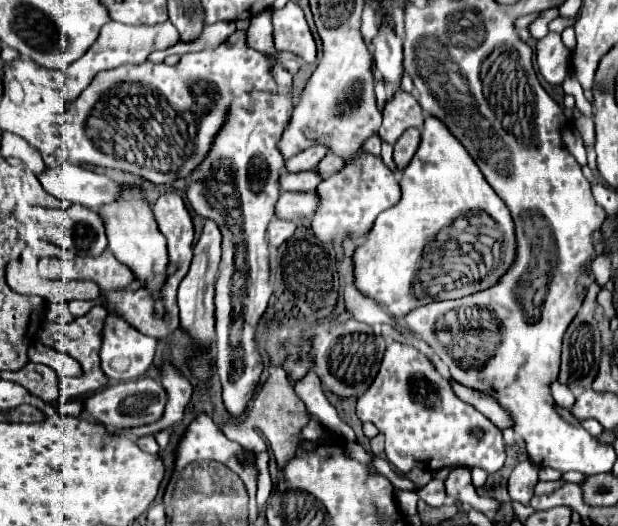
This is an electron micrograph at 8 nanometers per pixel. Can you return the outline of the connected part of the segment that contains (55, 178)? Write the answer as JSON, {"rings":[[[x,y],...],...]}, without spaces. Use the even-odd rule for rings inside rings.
{"rings":[[[61,164],[57,168],[47,168],[39,182],[45,192],[67,200],[71,204],[81,204],[87,208],[101,208],[121,198],[121,186],[103,174],[91,172],[81,166]]]}

